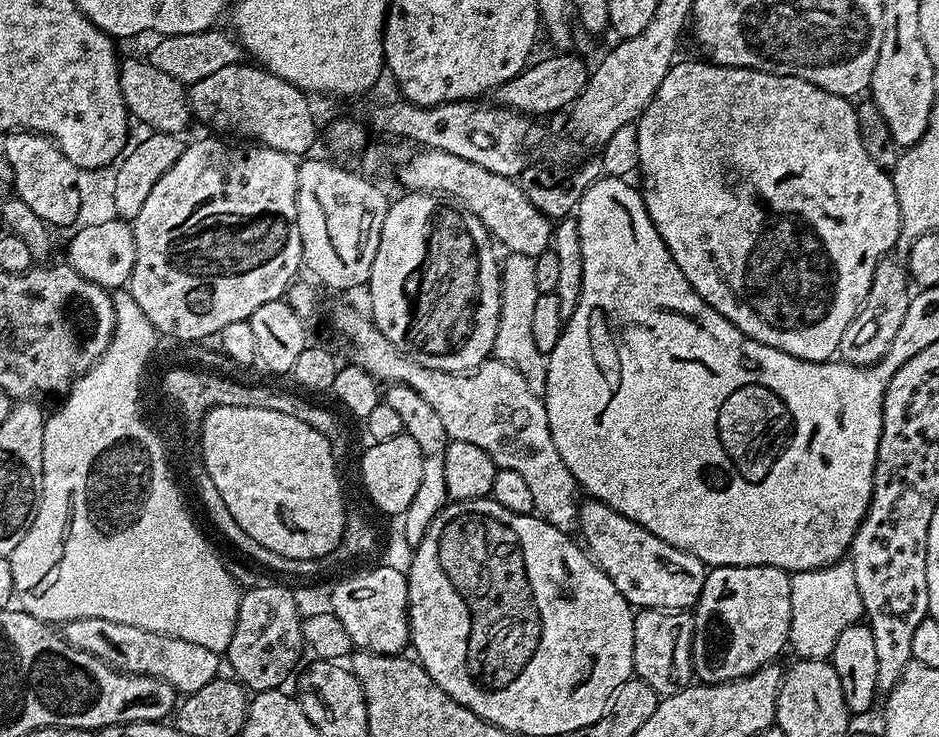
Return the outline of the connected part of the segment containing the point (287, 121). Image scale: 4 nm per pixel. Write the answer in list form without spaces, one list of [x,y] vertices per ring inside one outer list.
[[[241,62],[189,85],[188,104],[193,117],[220,136],[253,140],[267,148],[300,158],[316,142],[316,122],[307,93],[259,65]]]

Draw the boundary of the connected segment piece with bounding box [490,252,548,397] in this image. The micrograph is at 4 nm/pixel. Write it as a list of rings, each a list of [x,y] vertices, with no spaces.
[[[508,252],[505,257],[500,268],[500,321],[496,324],[496,337],[490,340],[490,352],[495,359],[506,362],[506,366],[514,366],[514,370],[526,378],[526,386],[530,386],[532,393],[543,397],[548,362],[545,353],[534,346],[531,335],[534,306],[540,297],[538,277],[534,274],[536,257],[513,252]]]

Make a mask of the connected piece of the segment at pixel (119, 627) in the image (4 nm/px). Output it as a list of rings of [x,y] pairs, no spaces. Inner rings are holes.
[[[78,618],[66,620],[62,625],[62,635],[70,646],[78,650],[86,650],[86,654],[94,654],[103,664],[115,668],[118,672],[129,672],[132,676],[149,676],[166,682],[177,694],[187,694],[202,690],[209,682],[214,682],[221,675],[221,653],[206,650],[206,646],[198,646],[198,642],[186,642],[186,638],[174,638],[166,634],[158,634],[150,630],[142,630],[142,626],[130,626],[126,622],[110,622],[106,618]]]

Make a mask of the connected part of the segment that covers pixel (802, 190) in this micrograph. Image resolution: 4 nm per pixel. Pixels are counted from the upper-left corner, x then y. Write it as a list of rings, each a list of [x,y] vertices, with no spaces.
[[[703,62],[704,64],[680,63],[673,63],[672,69],[666,74],[666,78],[662,78],[662,86],[658,86],[654,98],[649,102],[647,108],[640,113],[640,119],[636,124],[638,130],[638,158],[640,159],[638,176],[644,179],[644,188],[642,187],[644,205],[662,238],[662,242],[666,242],[674,262],[678,262],[682,274],[690,282],[690,286],[695,292],[710,307],[718,310],[718,314],[722,314],[722,318],[726,318],[734,326],[738,326],[738,330],[742,330],[742,334],[762,342],[766,346],[774,346],[786,354],[794,354],[803,360],[833,359],[837,355],[842,342],[842,334],[846,334],[846,326],[850,326],[850,322],[856,316],[856,311],[864,304],[866,294],[870,290],[870,282],[874,278],[874,266],[878,266],[878,262],[891,253],[888,251],[892,247],[897,247],[900,239],[900,211],[898,210],[898,194],[894,190],[894,182],[885,169],[878,167],[874,162],[870,162],[870,154],[866,154],[866,149],[862,146],[862,138],[858,138],[858,118],[853,101],[843,96],[835,96],[833,92],[827,92],[802,78],[794,78],[793,76],[775,76],[769,72],[755,72],[753,68],[723,68],[721,64],[711,62]]]

